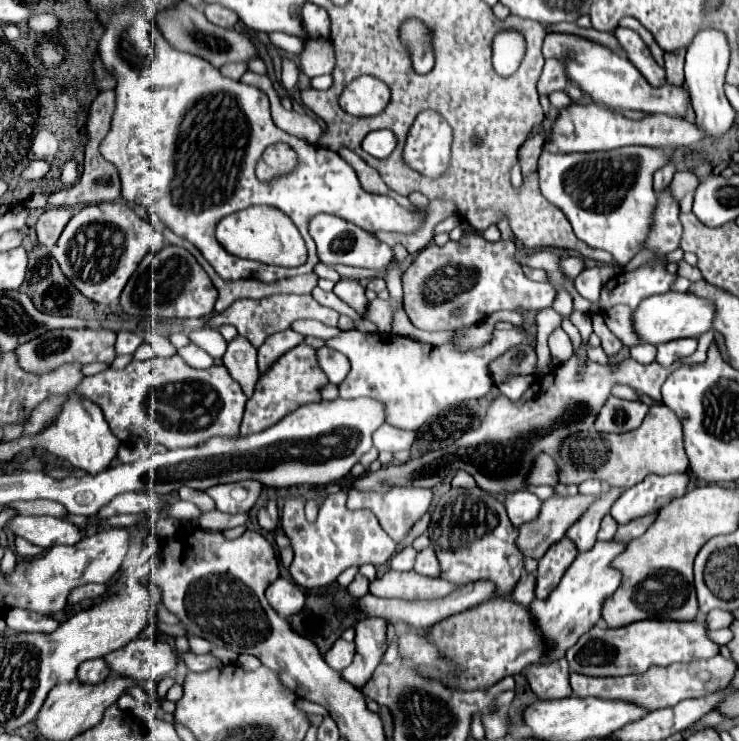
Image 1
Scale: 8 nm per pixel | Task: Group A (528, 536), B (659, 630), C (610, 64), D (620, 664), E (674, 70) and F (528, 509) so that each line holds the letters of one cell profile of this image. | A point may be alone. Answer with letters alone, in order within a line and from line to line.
A
B D
C
E
F

